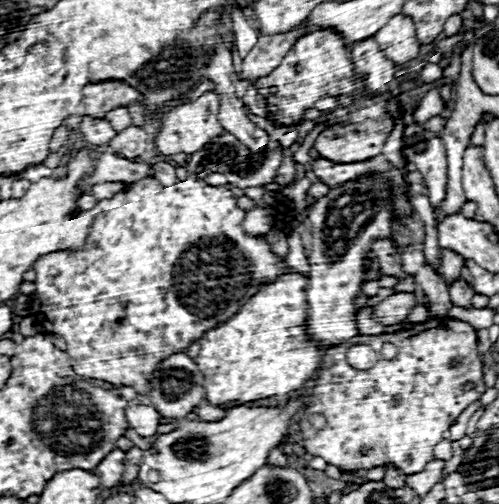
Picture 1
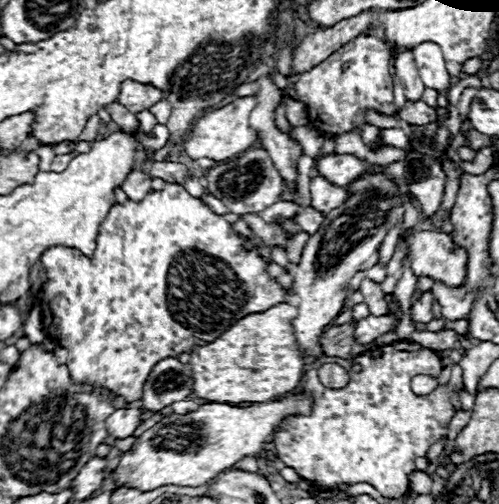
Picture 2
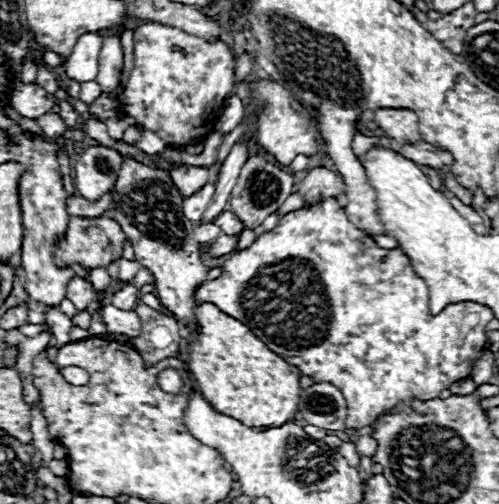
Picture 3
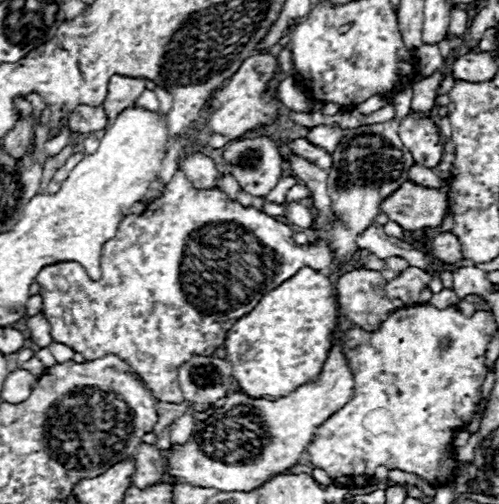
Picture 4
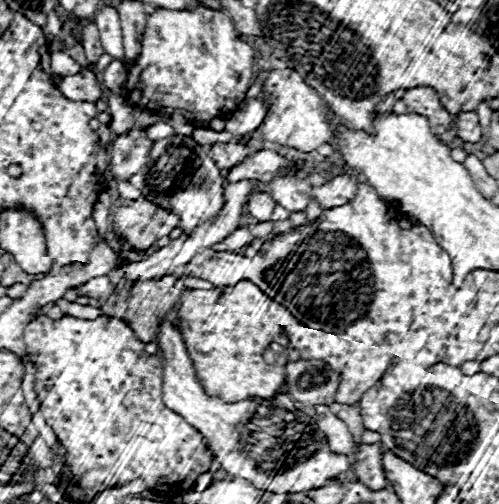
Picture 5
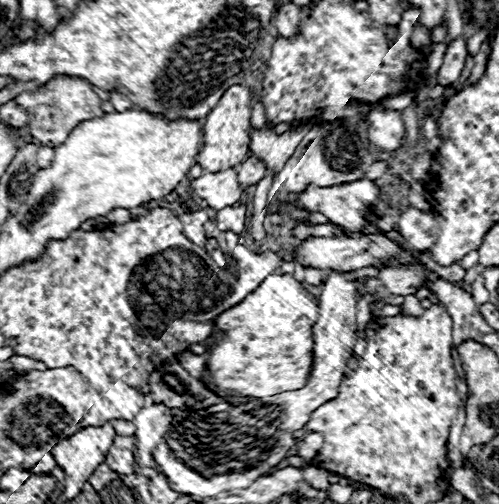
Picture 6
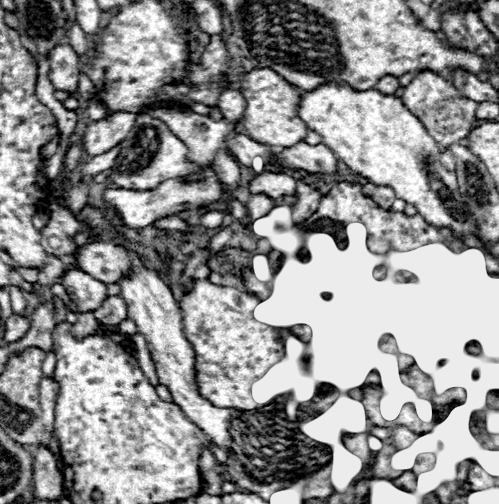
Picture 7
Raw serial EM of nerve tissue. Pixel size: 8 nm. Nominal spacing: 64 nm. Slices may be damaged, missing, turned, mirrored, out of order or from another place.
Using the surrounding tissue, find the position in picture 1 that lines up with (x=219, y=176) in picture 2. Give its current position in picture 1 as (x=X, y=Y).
(x=197, y=166)

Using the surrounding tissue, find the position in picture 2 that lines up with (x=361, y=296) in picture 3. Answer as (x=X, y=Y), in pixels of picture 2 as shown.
(x=141, y=264)

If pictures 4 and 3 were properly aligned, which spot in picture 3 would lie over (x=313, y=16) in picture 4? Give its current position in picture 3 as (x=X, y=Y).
(x=212, y=35)

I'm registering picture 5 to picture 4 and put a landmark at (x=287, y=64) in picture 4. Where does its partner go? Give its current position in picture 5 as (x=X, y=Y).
(x=258, y=78)

